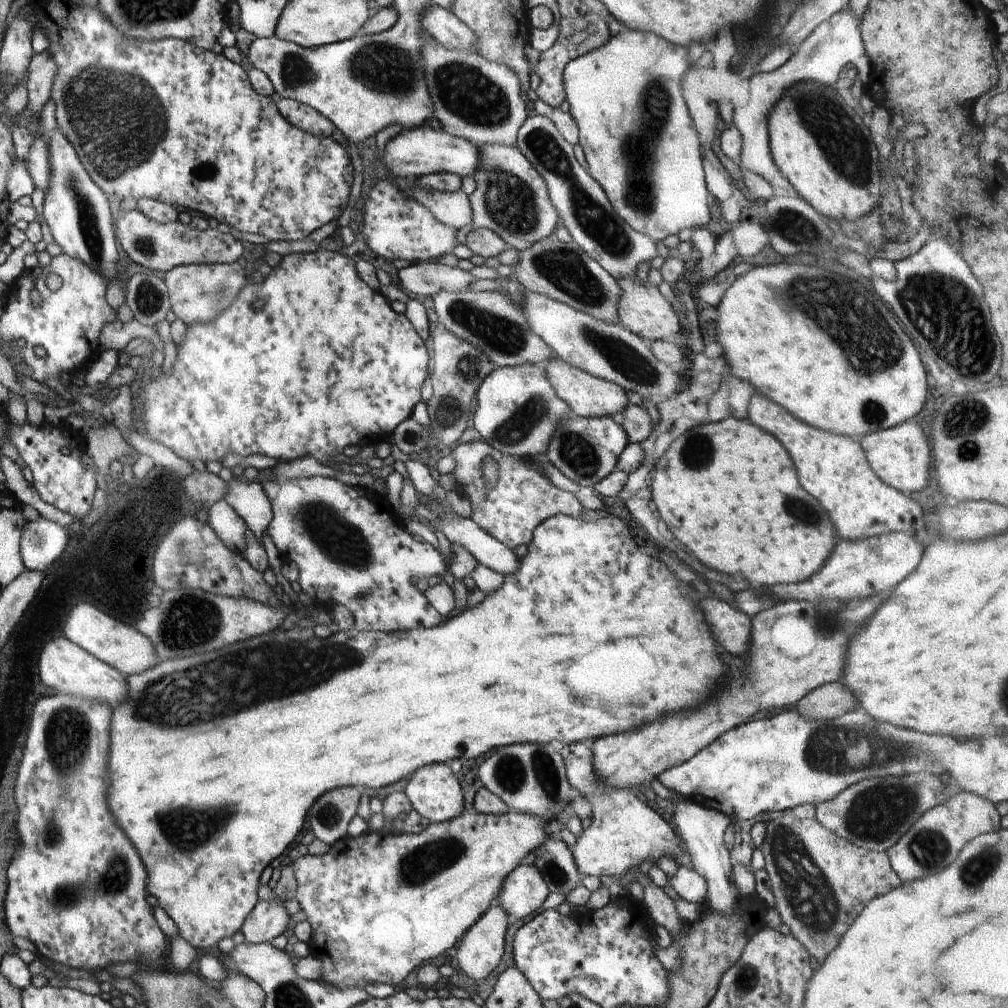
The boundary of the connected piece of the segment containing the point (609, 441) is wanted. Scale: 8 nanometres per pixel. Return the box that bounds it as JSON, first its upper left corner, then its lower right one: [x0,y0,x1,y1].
[545,414,628,487]

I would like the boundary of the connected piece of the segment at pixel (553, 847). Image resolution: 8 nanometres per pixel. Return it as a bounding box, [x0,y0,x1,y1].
[531,836,582,896]

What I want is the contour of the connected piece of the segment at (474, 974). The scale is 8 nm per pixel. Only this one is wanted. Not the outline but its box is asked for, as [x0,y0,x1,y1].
[454,906,510,981]

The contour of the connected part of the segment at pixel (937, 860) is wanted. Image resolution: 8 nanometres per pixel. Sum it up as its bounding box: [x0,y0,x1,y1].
[887,792,1001,882]

